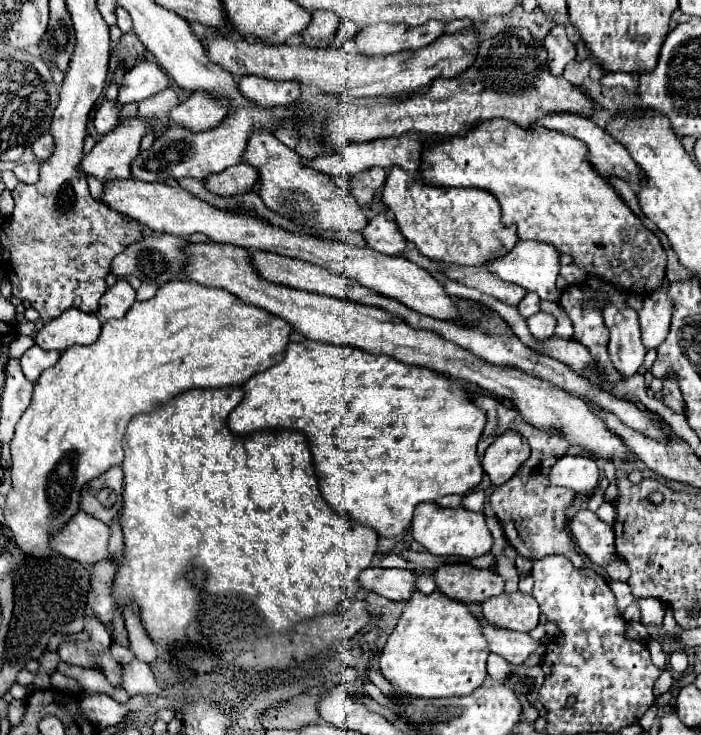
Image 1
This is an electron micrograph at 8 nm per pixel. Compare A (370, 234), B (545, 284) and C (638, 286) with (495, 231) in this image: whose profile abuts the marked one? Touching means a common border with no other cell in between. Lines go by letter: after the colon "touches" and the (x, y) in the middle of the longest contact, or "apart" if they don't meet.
A: touches (401, 232)
B: touches (500, 252)
C: touches (478, 188)

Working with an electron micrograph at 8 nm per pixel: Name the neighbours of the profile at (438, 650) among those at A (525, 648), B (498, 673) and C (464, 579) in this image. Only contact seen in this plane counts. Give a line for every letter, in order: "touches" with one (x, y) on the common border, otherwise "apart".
A: touches (481, 632)
B: touches (486, 665)
C: touches (453, 598)

